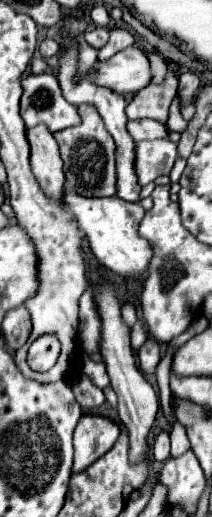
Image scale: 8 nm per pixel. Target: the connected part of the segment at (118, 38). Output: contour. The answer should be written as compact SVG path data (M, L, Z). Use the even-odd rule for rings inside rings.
M113 28L111 30L111 38L109 42L99 50L99 60L109 60L111 56L115 56L119 50L125 50L129 46L133 46L133 36L129 30L123 28Z

